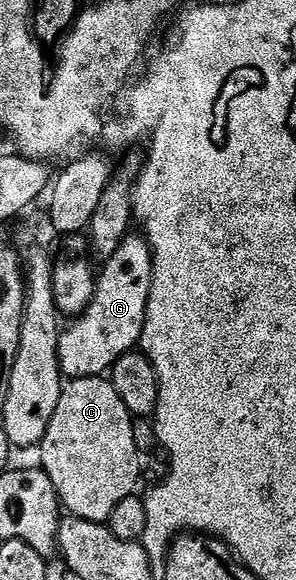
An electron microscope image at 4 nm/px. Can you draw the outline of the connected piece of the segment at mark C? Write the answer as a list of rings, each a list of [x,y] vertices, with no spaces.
[[[107,376],[68,381],[61,388],[58,407],[38,446],[39,464],[54,483],[60,504],[71,516],[107,522],[122,499],[137,492],[140,457],[136,454],[136,429],[132,413],[122,403]]]

